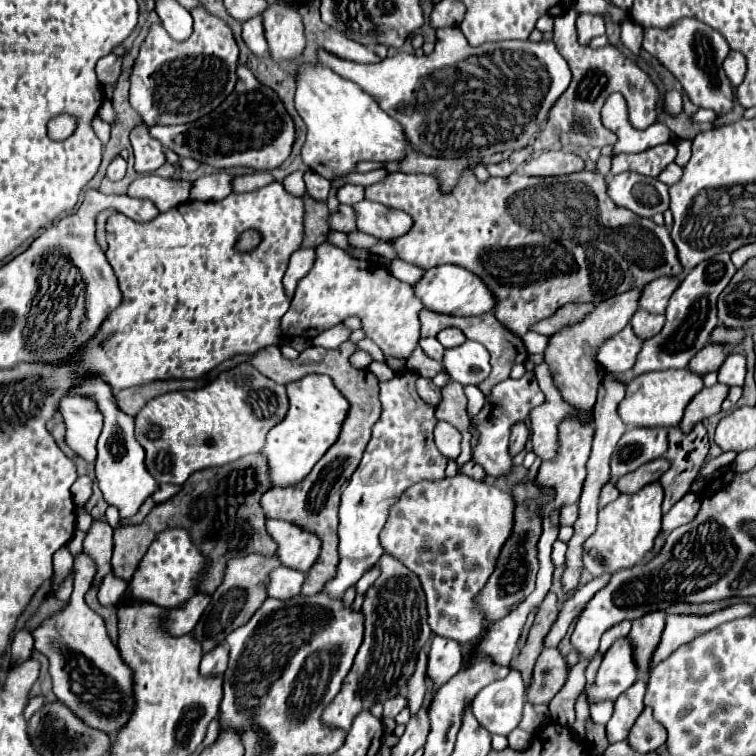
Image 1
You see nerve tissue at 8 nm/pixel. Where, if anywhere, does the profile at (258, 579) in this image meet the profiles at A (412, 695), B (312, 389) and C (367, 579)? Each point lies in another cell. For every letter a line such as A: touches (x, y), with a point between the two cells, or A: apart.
A: apart
B: apart
C: apart

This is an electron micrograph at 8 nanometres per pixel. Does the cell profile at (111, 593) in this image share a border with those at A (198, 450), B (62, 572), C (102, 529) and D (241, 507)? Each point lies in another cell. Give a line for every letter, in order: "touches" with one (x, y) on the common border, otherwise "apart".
A: apart
B: apart
C: touches (103, 577)
D: touches (119, 576)

